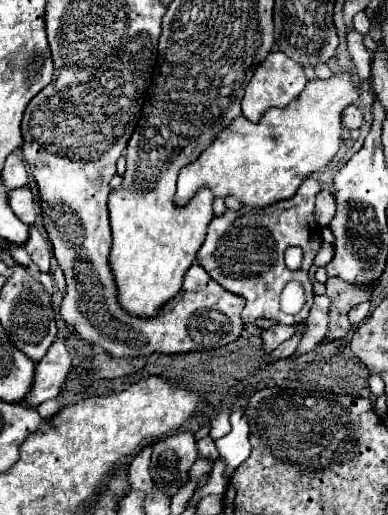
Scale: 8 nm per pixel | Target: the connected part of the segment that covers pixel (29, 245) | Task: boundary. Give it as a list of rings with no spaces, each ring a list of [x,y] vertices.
[[[31,227],[31,233],[29,233],[29,241],[23,245],[27,249],[27,253],[33,257],[33,263],[39,267],[39,271],[49,271],[49,243],[43,239],[43,235]]]

